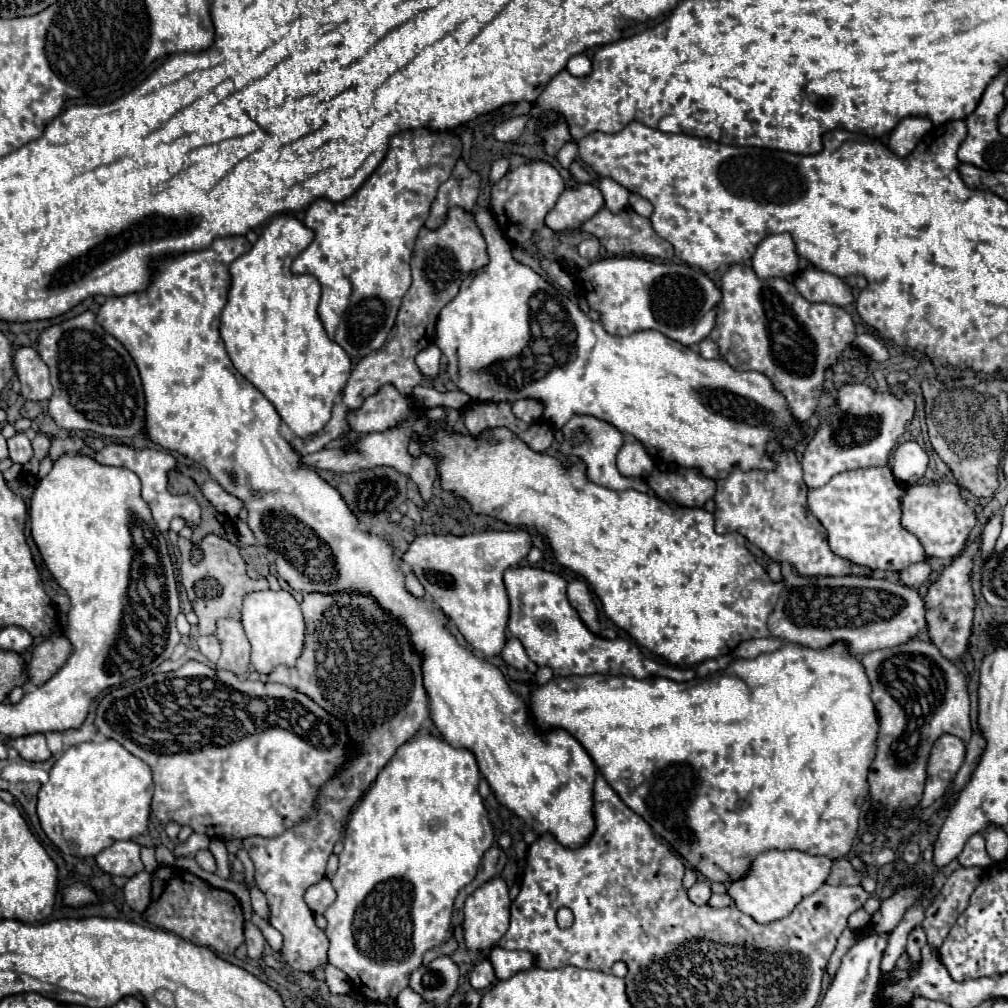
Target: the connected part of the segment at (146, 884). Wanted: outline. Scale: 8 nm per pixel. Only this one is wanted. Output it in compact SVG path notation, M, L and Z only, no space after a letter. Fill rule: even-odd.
M139 872L135 874L123 888L125 902L139 914L143 914L151 902L151 874Z

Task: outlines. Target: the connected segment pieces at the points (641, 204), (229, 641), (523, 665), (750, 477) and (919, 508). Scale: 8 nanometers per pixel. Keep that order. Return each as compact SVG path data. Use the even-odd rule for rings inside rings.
M631 194L631 196L629 196L629 206L631 206L639 216L647 216L647 218L649 218L649 216L653 214L653 204L651 204L649 200L637 196L637 194Z
M233 618L219 620L215 636L221 642L221 658L217 662L217 668L231 670L235 674L247 672L251 646L249 646L249 640L245 636L241 622Z
M513 636L507 640L505 648L501 650L501 658L503 658L503 662L505 662L507 666L513 666L513 668L517 668L517 670L535 672L535 668L537 668L537 666L529 660L523 644L521 644L517 638L513 638Z
M771 444L769 452L777 460L777 468L773 472L765 472L765 470L741 472L739 468L735 468L725 480L717 482L717 492L715 492L715 532L717 534L741 532L751 544L761 548L771 560L789 562L803 576L845 576L845 574L869 576L871 574L869 568L855 566L855 564L835 556L829 550L827 532L825 532L823 524L809 512L807 486L803 482L803 472L801 472L801 466L799 466L799 462L795 458L795 452L793 450L791 452L779 452L777 444Z
M953 482L913 484L901 496L901 526L921 540L927 558L955 558L975 528L975 512L961 498L959 486Z

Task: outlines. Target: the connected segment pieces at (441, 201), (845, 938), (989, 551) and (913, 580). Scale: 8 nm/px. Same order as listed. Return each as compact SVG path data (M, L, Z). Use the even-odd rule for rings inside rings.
M463 158L457 160L453 174L449 176L449 180L445 184L441 184L441 188L437 192L437 198L431 206L431 214L425 222L427 228L437 228L439 224L443 224L447 210L453 206L461 206L467 212L471 212L477 204L479 184L481 184L479 172L471 170Z
M845 930L845 932L841 934L841 938L839 938L839 942L837 942L837 948L835 948L835 952L831 954L831 960L829 960L829 964L827 964L827 972L829 972L831 976L835 976L843 954L853 946L853 942L855 942L859 936L861 936L861 932L851 932L851 930Z
M994 513L985 523L982 530L982 559L987 560L993 555L997 538L1001 531L1002 516Z
M921 562L921 564L911 564L909 568L901 570L901 572L899 572L899 580L901 580L905 586L909 586L909 588L919 588L921 584L927 582L929 574L931 574L929 564L927 564L927 562Z

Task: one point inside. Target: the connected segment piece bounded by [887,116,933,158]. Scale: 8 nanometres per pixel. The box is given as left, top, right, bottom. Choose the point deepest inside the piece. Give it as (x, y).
(909, 131)

